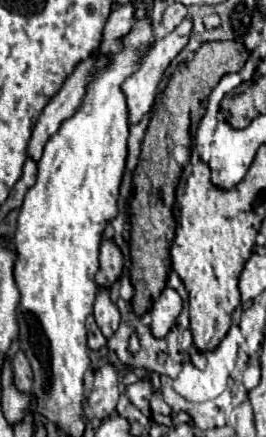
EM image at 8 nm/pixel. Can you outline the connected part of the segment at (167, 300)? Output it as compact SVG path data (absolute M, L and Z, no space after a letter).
M164 288L160 298L154 302L152 310L150 310L150 316L152 316L152 324L150 324L150 330L156 338L164 338L170 328L176 324L176 318L182 310L182 298L178 296L176 290L172 288Z

